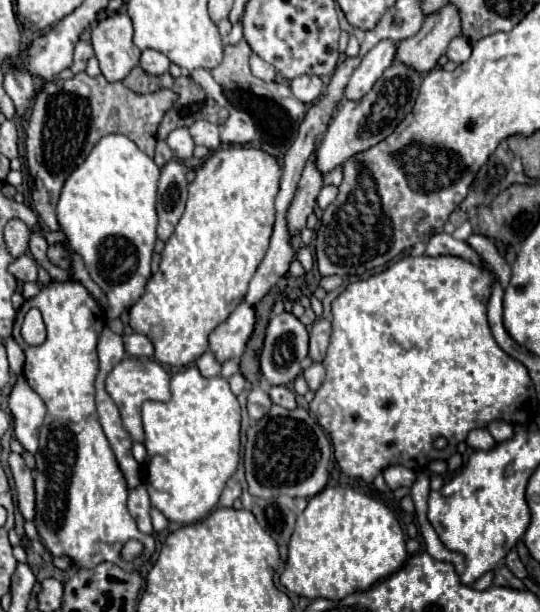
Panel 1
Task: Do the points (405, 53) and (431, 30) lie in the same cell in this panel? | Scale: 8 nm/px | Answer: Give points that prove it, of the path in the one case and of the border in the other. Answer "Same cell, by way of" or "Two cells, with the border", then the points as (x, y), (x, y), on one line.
Same cell, by way of (417, 39)

